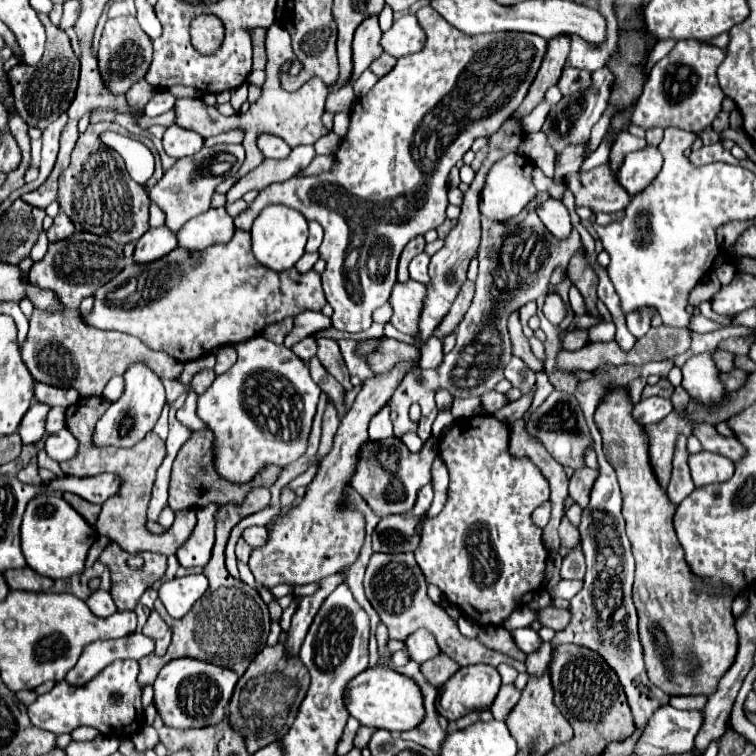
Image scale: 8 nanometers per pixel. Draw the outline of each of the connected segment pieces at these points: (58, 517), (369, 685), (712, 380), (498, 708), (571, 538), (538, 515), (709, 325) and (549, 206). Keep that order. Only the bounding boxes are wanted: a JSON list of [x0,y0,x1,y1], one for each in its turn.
[[22,494,96,578],[346,666,424,732],[682,352,726,408],[490,684,520,720],[560,516,580,548],[532,502,550,528],[690,314,720,332],[536,200,572,240]]

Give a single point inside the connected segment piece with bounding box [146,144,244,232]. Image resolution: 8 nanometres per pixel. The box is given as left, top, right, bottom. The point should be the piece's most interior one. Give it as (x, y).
(185, 190)

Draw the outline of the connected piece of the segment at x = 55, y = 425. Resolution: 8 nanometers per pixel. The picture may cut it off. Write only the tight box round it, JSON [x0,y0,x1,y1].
[46,408,66,434]

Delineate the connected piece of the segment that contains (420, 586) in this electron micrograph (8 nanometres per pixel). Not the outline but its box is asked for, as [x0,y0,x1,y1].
[364,554,526,672]

